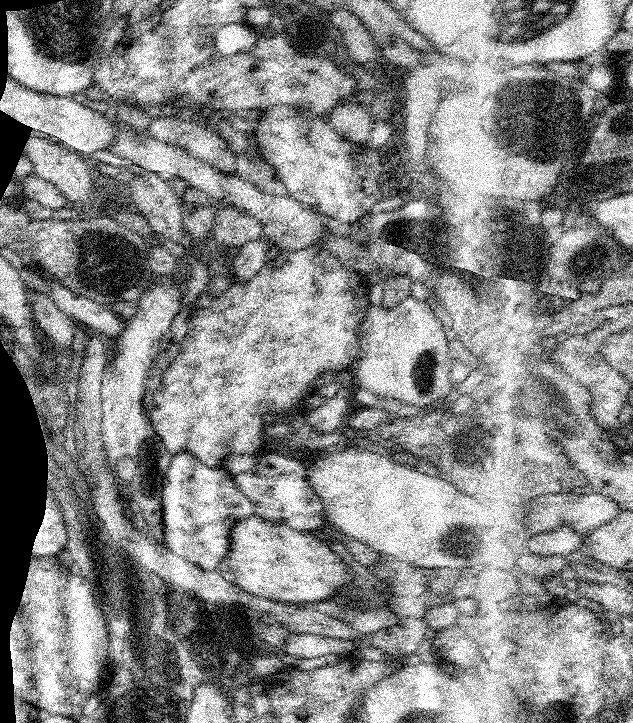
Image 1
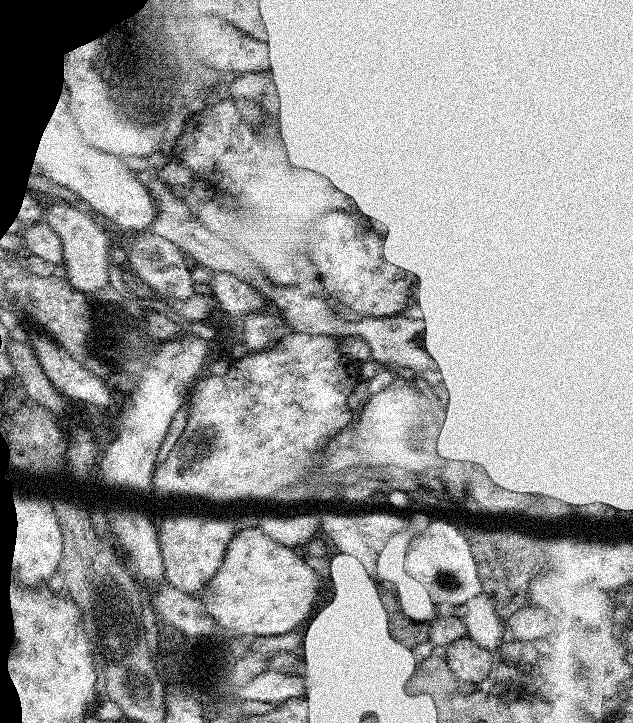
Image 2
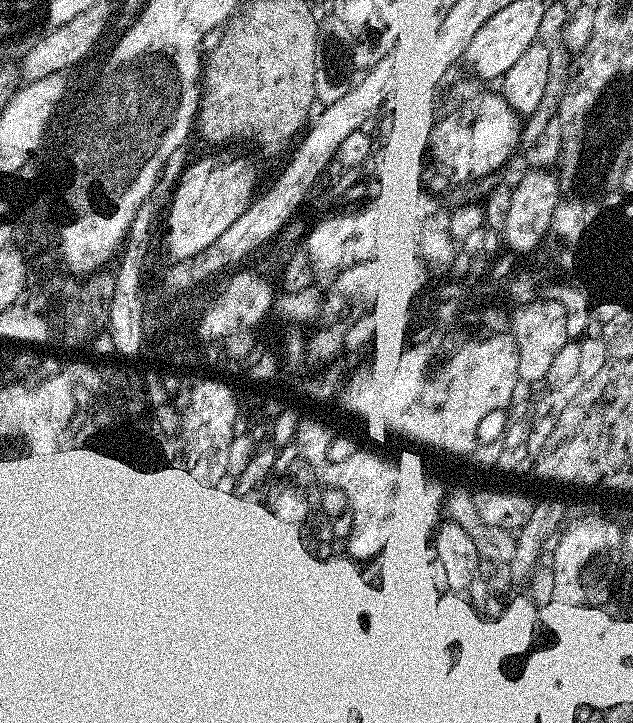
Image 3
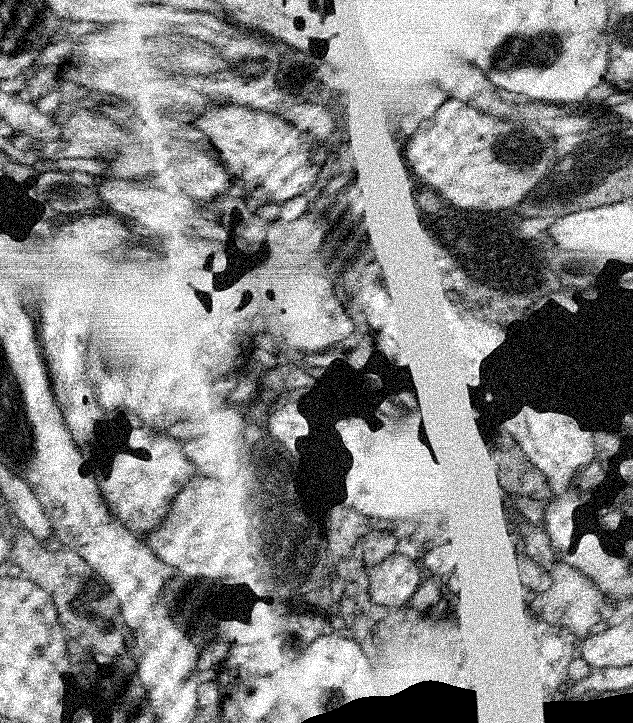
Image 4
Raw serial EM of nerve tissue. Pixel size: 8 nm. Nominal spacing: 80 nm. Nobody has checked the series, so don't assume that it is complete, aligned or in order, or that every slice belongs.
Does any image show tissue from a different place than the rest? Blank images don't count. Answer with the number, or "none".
3

